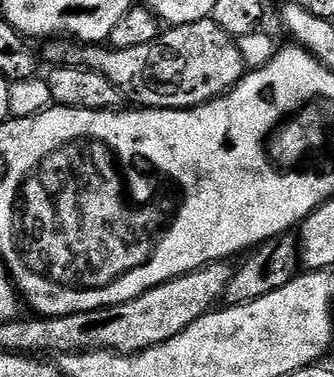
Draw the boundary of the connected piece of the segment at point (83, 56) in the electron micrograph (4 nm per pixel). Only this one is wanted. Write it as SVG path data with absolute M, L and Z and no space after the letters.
M210 18L199 20L193 24L178 24L146 46L132 46L130 50L118 50L111 46L85 46L68 38L57 38L43 45L44 56L49 65L63 66L75 64L81 68L89 68L114 82L114 86L125 97L128 96L136 106L145 108L196 108L211 100L217 100L228 93L244 75L246 69L242 62L242 54L238 50L236 40L222 26L218 26Z

